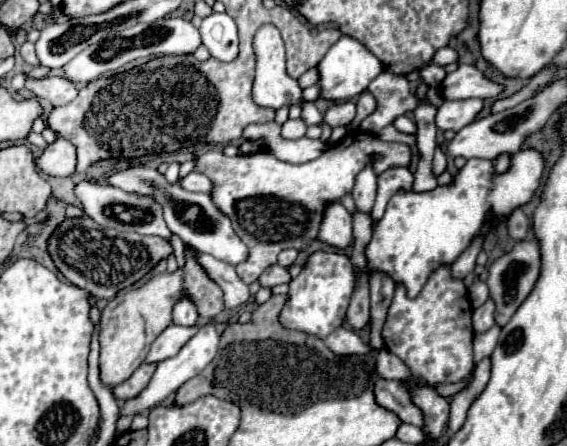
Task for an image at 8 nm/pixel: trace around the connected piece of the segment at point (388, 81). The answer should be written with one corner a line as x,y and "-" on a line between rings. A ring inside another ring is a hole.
384,71
370,83
368,91
378,101
378,109
362,121
360,129
370,135
378,135
378,131
390,125
398,115
410,113
418,105
418,97
408,89
404,75

